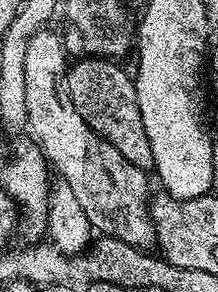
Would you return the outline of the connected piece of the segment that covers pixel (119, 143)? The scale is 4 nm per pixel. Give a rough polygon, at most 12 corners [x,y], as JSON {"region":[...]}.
{"region":[[118,62],[68,66],[73,109],[125,161],[153,149],[135,84]]}

